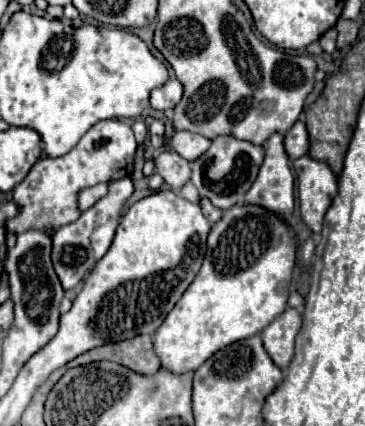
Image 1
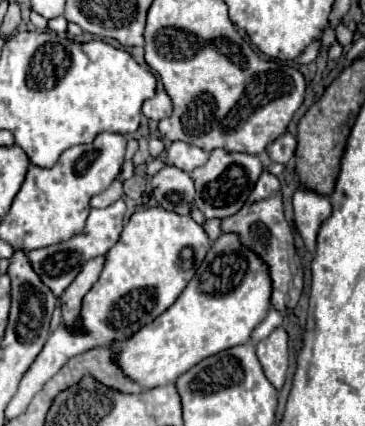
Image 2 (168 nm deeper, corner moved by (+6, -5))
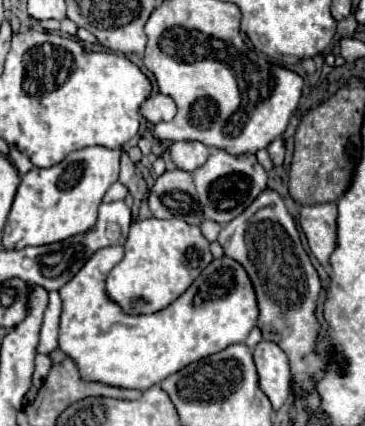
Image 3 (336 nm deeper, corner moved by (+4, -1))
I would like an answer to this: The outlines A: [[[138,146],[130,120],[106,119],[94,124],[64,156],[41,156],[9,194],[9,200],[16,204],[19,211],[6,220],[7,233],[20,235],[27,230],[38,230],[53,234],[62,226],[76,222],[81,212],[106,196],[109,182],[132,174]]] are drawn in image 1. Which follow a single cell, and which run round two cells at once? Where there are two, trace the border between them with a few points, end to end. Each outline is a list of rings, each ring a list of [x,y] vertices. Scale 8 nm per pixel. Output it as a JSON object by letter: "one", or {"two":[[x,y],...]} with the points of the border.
{"A":{"two":[[107,183],[100,182],[88,186],[78,195],[77,205],[81,211]]}}

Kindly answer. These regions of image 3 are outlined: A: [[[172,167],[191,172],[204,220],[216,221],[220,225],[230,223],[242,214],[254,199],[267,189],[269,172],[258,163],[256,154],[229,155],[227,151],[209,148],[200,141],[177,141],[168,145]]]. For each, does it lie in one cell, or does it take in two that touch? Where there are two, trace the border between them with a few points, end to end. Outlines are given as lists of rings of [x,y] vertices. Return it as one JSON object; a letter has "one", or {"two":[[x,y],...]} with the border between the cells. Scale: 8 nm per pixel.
{"A":{"two":[[211,148],[207,159],[191,172]]}}

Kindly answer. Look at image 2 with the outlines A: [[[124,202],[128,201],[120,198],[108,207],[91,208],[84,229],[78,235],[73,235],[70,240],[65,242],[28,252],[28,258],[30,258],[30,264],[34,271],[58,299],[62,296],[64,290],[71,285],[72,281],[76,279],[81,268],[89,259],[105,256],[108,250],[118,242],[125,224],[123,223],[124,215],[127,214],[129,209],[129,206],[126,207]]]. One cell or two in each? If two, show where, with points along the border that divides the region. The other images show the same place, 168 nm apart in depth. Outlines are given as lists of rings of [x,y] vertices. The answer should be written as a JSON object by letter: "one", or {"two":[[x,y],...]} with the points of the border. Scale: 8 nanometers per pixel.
{"A":"one"}

